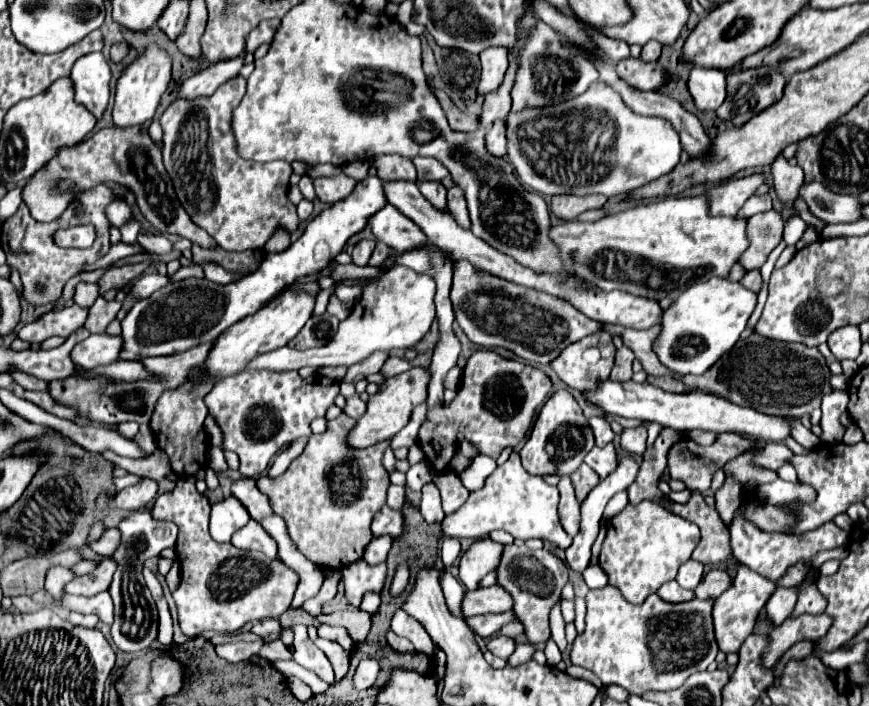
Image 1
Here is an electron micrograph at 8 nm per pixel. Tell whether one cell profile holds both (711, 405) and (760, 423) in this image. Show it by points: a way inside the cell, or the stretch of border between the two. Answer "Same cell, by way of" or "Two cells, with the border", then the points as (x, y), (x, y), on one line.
Same cell, by way of (718, 409)

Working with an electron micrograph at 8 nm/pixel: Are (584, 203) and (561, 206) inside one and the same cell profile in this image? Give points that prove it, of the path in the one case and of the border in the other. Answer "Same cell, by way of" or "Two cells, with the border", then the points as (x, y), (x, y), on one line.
Same cell, by way of (573, 202)

